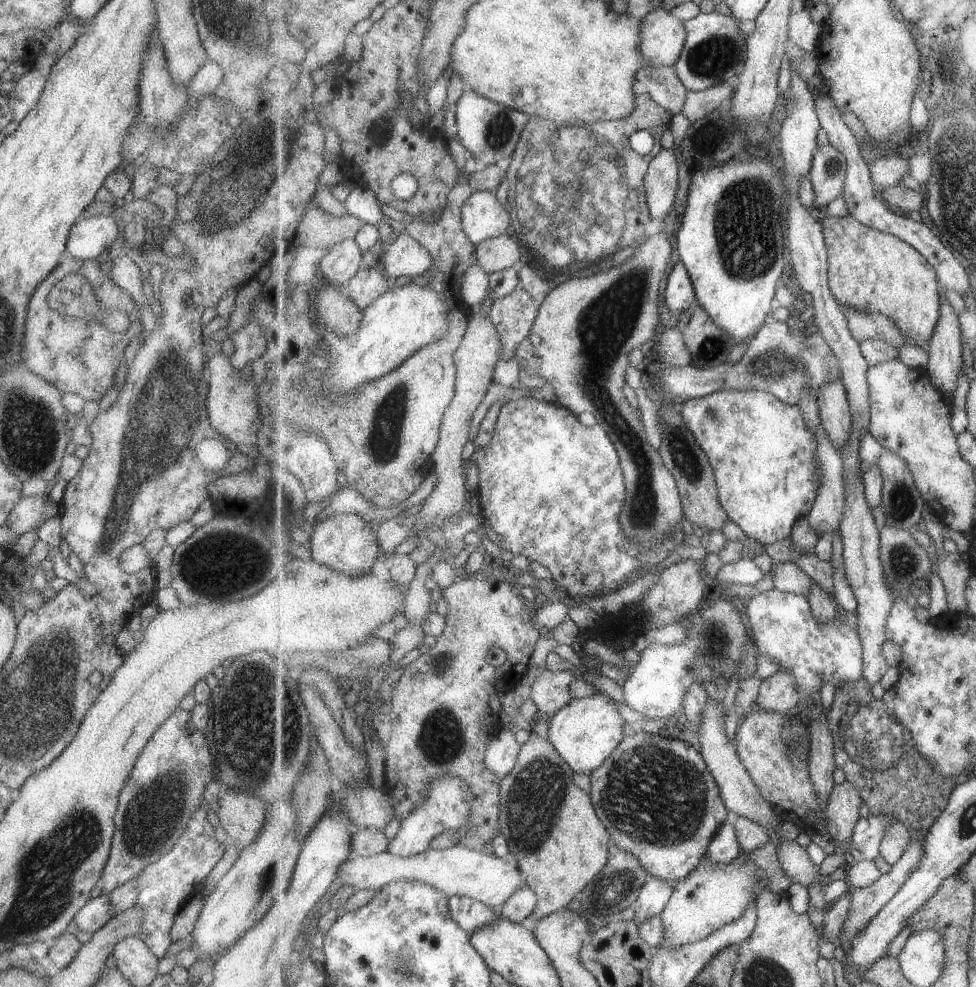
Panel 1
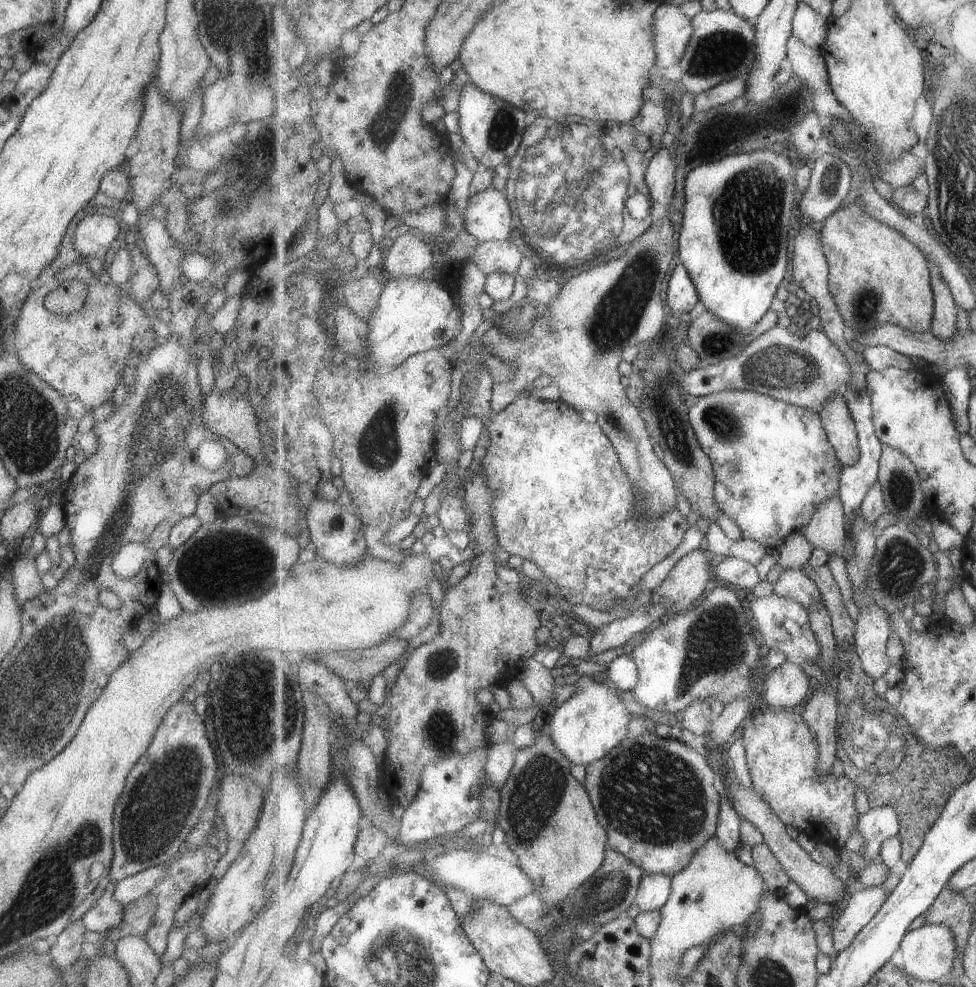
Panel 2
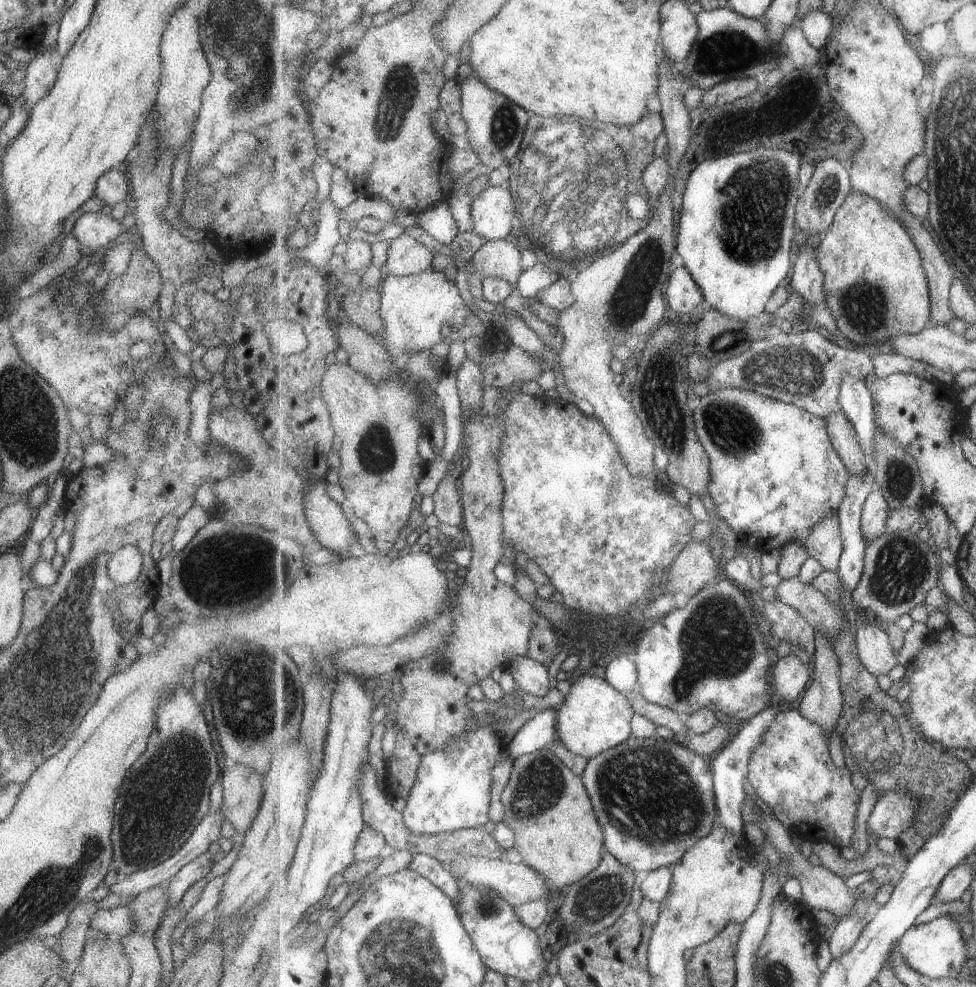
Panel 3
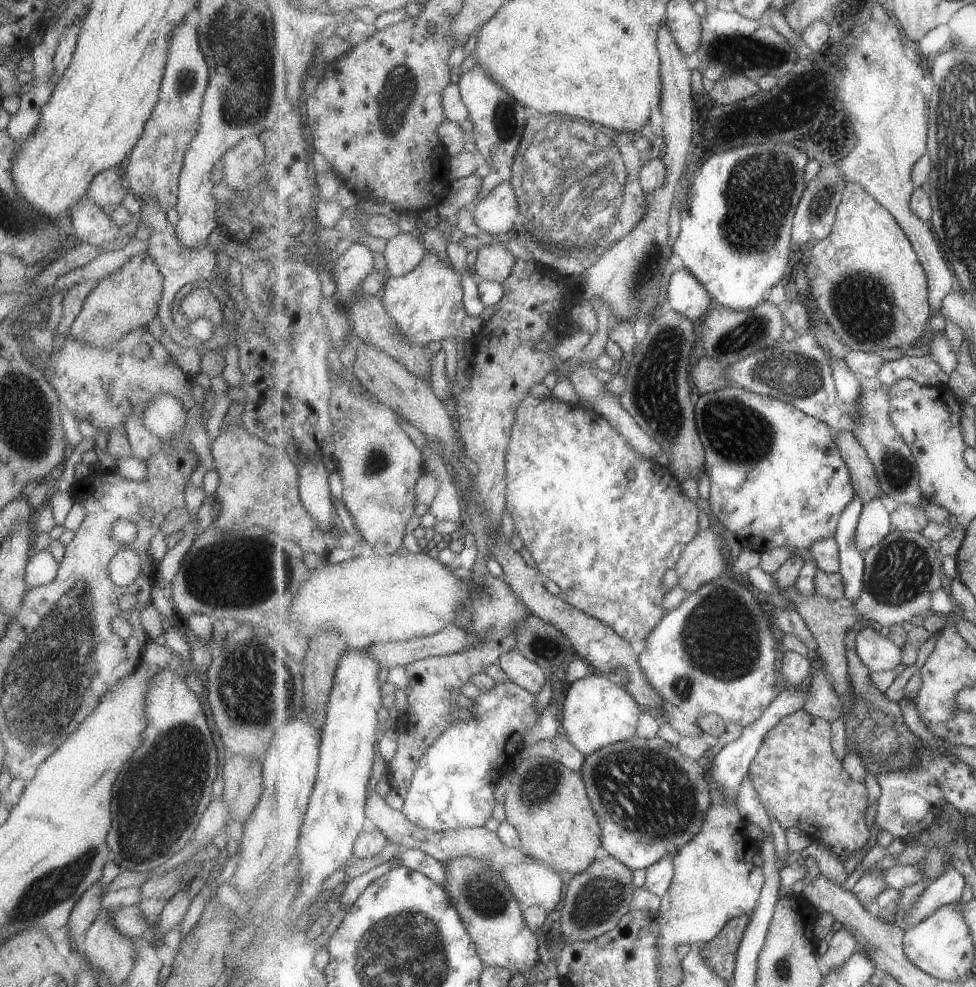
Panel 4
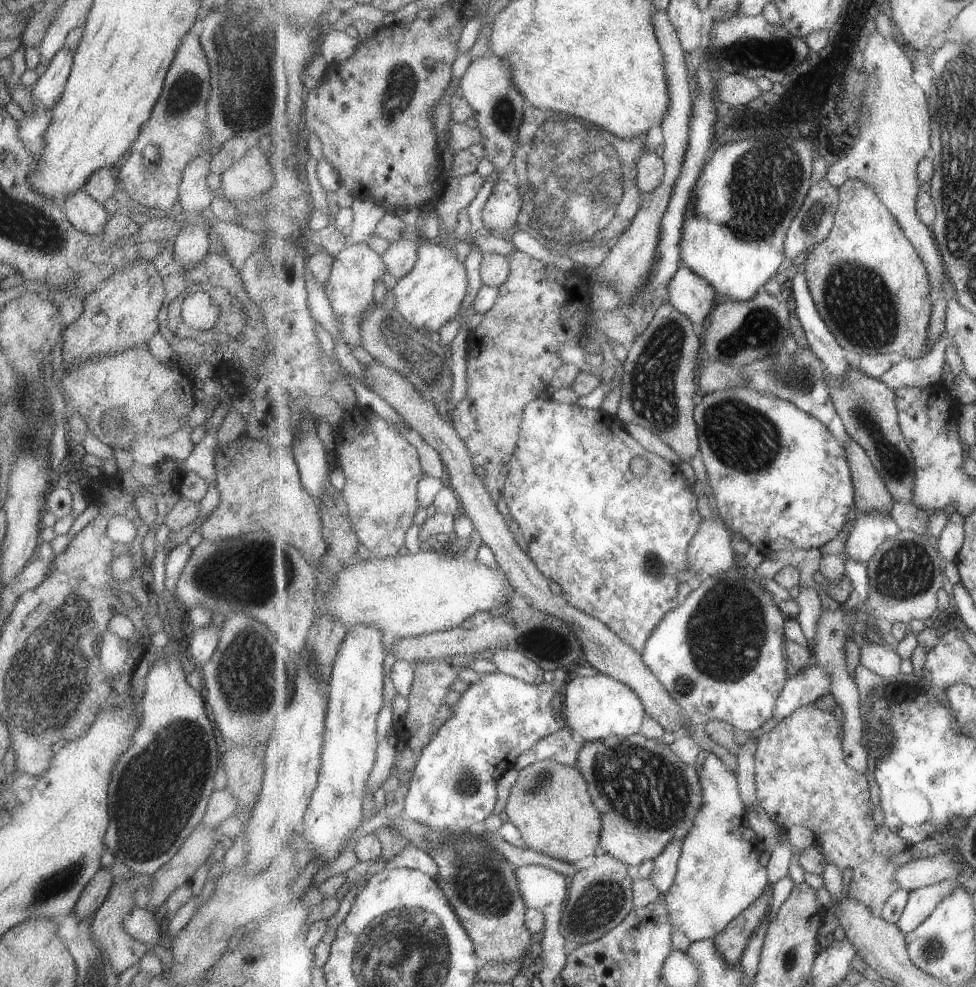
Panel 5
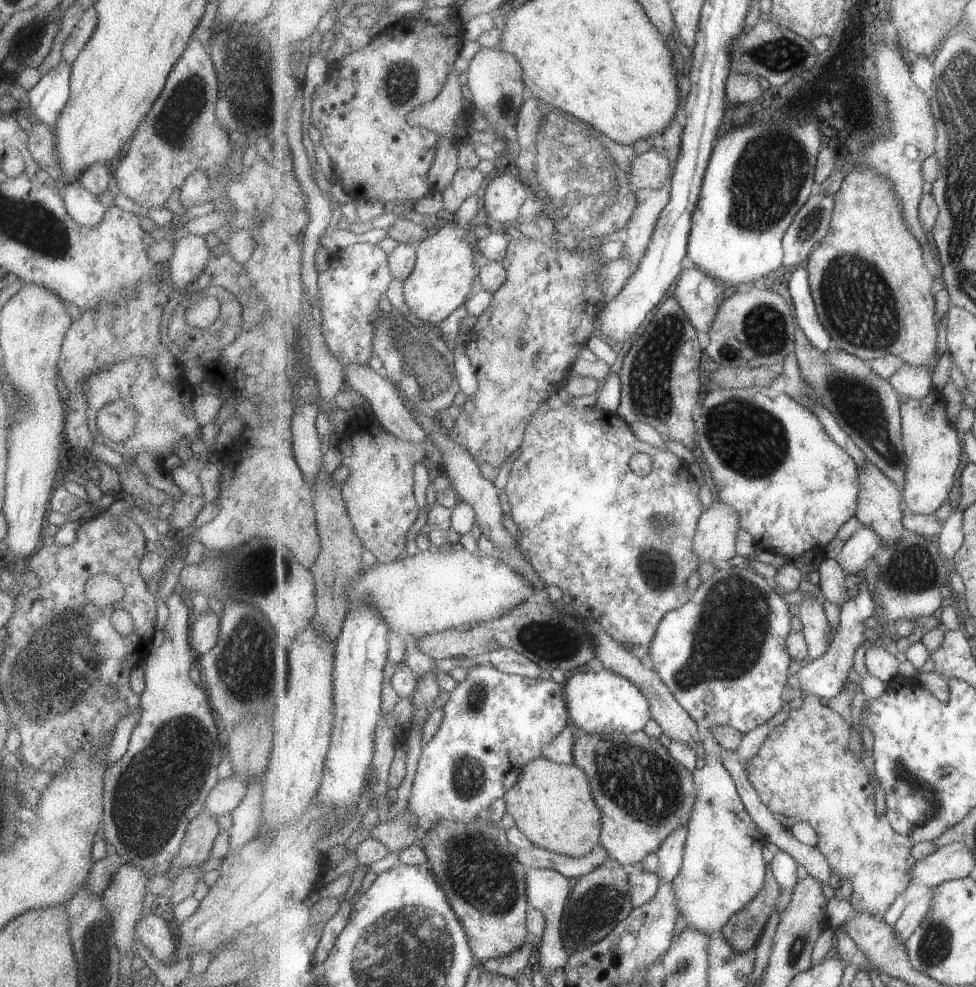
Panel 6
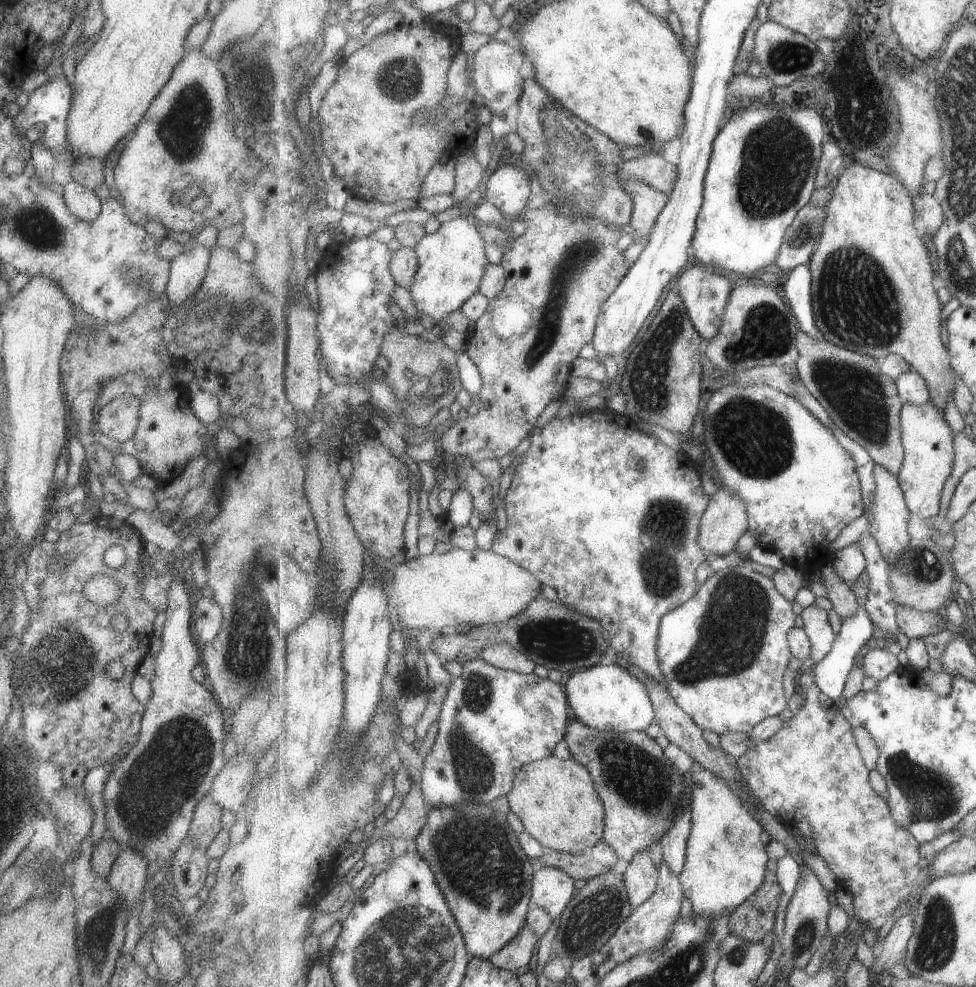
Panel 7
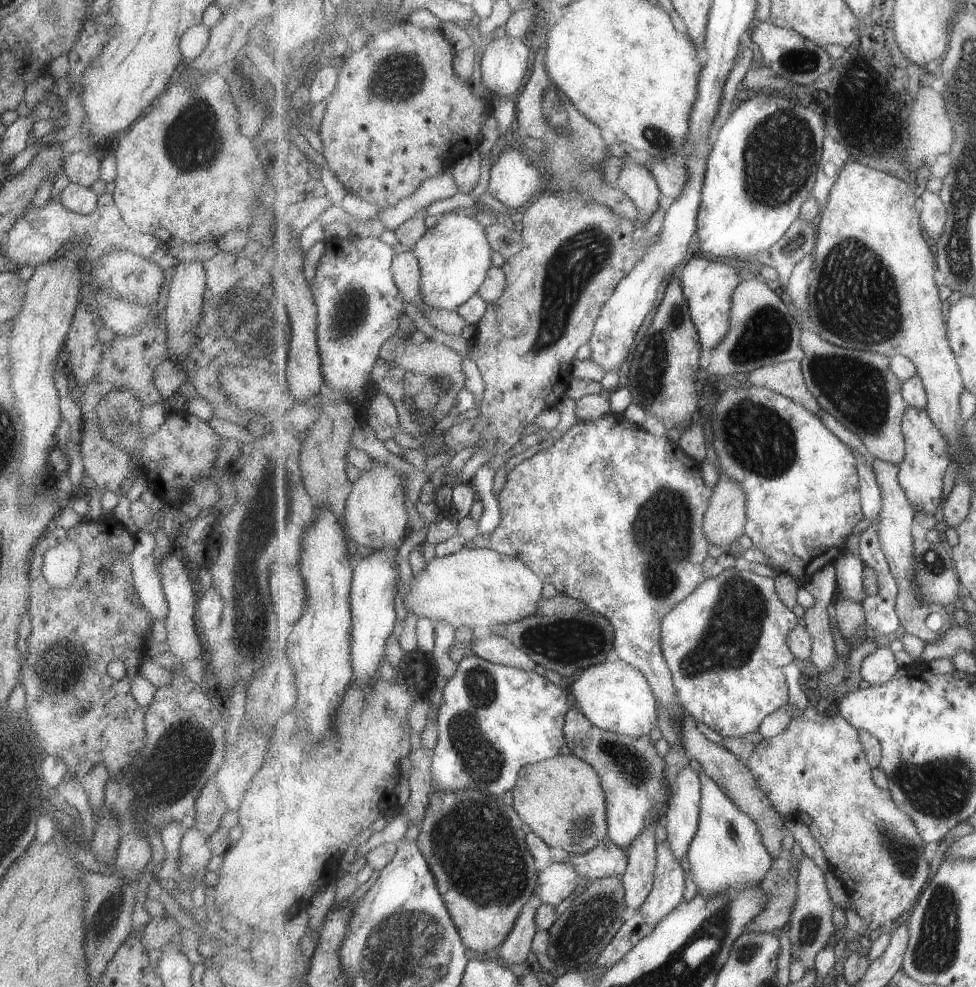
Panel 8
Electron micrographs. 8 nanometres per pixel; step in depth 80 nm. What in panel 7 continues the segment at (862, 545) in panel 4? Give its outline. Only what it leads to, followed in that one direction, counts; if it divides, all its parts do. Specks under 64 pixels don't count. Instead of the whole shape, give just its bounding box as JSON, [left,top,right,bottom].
[833,540,868,584]

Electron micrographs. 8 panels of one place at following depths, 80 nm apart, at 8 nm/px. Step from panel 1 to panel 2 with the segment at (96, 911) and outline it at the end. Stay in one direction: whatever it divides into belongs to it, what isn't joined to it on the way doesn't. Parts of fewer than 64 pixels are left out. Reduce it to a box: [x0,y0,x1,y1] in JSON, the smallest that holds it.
[80,881,123,934]

